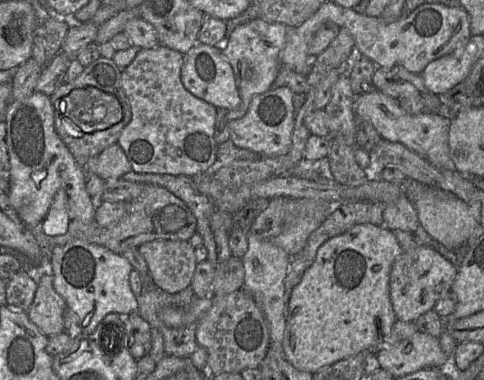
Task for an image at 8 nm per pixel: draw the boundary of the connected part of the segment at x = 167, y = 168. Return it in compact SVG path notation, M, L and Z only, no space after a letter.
M164 45L140 48L132 62L122 69L121 86L127 97L131 119L117 143L136 173L170 174L195 178L207 173L216 162L218 145L214 139L217 108L189 93L181 82L183 54Z

